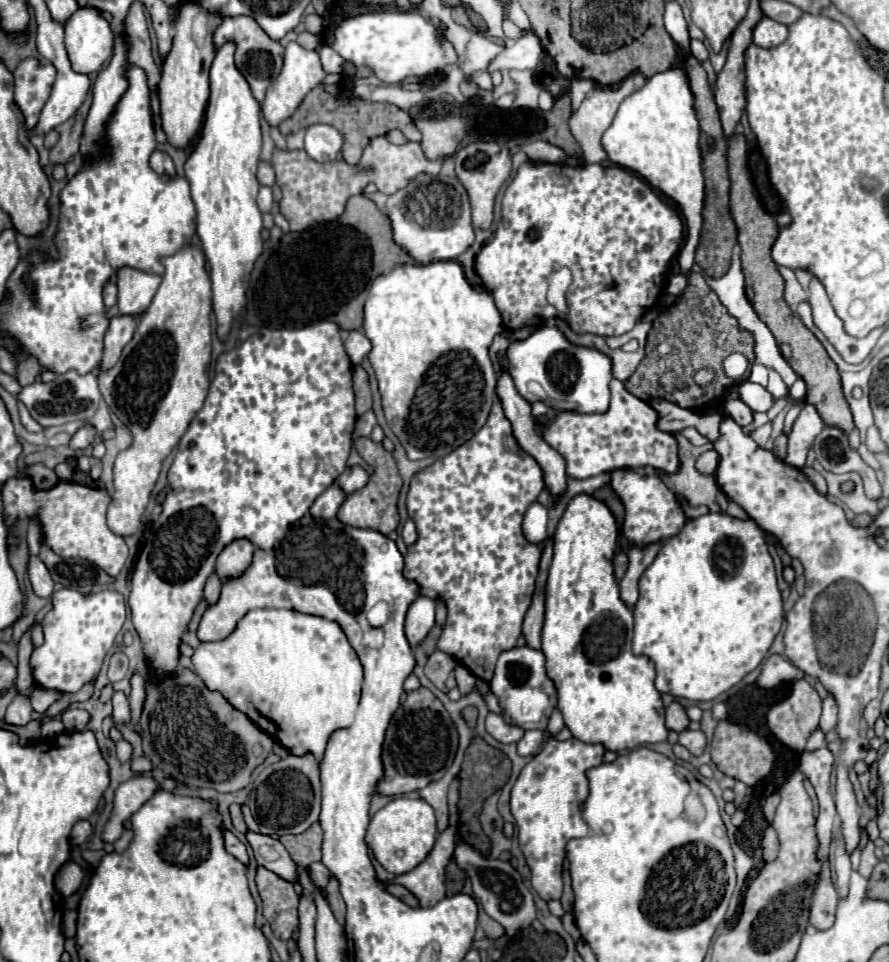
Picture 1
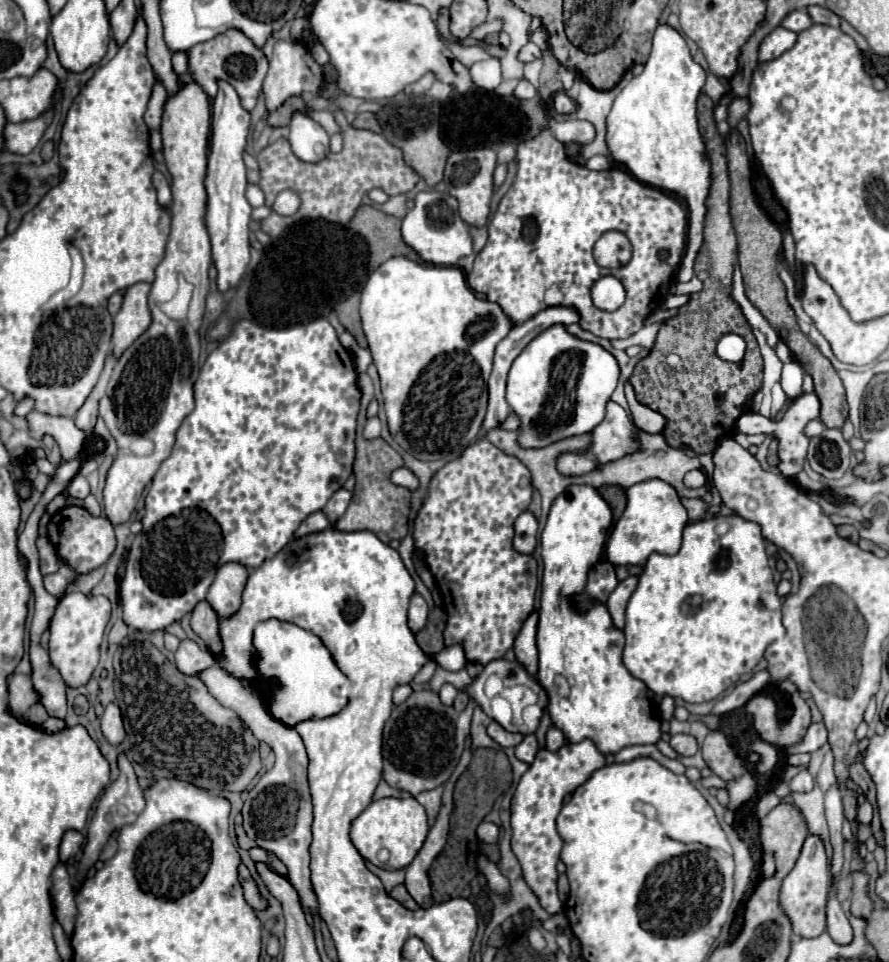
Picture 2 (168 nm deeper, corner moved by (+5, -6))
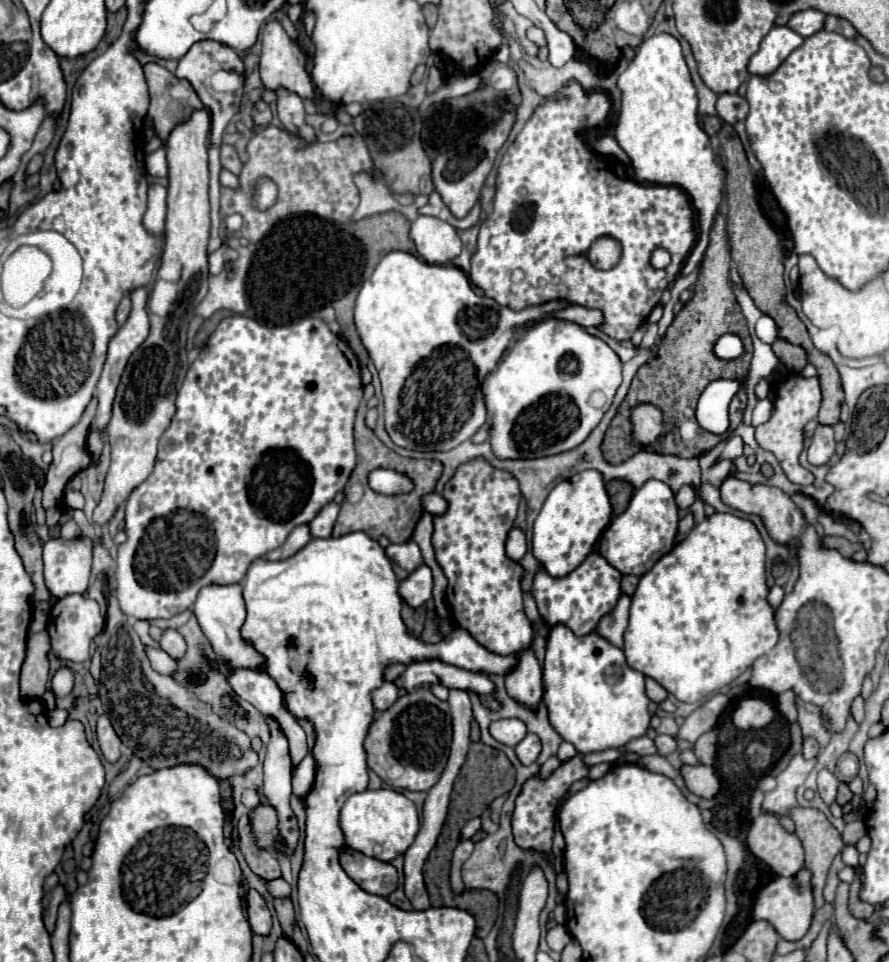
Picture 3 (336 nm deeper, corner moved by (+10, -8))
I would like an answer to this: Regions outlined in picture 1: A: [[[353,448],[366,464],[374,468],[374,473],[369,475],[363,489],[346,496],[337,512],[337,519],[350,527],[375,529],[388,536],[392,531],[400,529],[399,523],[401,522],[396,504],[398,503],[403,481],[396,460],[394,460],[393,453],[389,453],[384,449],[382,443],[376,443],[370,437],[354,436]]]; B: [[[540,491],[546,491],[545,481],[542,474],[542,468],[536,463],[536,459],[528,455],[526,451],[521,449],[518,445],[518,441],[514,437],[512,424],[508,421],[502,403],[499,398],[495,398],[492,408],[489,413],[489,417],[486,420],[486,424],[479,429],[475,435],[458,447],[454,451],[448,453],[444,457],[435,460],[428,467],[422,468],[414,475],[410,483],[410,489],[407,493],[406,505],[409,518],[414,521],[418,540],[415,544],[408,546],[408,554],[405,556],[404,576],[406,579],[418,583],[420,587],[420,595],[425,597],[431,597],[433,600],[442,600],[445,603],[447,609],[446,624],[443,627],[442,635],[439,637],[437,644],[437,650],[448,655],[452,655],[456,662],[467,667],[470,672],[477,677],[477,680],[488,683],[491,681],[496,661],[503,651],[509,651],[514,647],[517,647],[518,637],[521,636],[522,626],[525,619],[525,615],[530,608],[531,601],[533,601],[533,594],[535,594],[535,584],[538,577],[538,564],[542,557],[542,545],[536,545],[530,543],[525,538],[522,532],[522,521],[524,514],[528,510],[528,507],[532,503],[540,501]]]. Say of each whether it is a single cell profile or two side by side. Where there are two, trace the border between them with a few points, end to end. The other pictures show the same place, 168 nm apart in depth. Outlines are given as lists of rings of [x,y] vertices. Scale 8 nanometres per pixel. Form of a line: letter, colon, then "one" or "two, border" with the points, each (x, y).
A: one
B: one

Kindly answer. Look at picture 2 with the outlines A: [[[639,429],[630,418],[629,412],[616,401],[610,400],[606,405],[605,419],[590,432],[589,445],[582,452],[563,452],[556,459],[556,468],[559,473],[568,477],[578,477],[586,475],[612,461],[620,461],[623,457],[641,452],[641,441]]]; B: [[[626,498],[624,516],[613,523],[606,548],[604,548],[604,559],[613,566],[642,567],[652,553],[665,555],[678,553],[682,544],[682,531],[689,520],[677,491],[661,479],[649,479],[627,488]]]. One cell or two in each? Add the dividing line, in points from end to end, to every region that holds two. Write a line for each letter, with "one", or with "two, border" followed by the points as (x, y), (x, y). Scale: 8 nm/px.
A: one
B: one

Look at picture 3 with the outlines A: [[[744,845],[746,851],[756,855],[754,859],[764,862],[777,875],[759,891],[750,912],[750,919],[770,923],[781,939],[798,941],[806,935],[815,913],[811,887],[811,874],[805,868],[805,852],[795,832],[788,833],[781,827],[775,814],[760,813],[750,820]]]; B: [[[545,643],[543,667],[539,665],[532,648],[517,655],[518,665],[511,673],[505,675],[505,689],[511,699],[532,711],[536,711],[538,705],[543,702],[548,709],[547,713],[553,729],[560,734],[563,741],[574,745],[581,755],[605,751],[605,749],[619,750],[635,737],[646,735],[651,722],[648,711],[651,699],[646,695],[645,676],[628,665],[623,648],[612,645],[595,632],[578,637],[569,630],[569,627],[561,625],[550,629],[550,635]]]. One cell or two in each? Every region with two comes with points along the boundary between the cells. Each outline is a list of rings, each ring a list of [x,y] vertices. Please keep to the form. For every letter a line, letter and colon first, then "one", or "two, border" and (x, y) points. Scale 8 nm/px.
A: two, border (804, 868), (792, 876), (777, 876)
B: two, border (542, 667), (542, 684), (543, 701)

